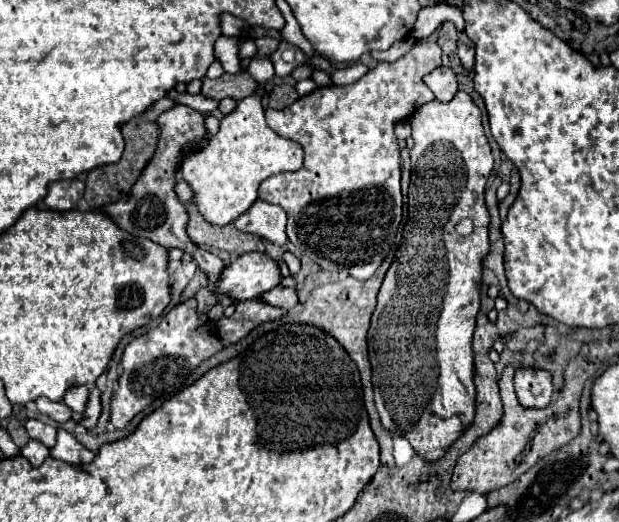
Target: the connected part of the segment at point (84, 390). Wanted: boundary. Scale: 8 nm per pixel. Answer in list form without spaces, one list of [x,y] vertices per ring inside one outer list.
[[[73,386],[65,392],[63,402],[73,410],[73,412],[83,412],[85,404],[87,404],[87,396],[89,396],[89,388],[87,386]]]

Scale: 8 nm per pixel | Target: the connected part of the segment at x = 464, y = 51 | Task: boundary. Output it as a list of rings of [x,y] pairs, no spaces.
[[[459,46],[459,60],[467,70],[473,70],[473,62],[475,62],[475,48],[473,46]]]

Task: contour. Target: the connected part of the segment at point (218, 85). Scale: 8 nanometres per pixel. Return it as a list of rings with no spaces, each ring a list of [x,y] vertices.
[[[237,72],[237,74],[223,74],[217,80],[203,78],[203,96],[223,100],[223,98],[233,98],[233,100],[243,100],[251,94],[255,94],[259,84],[251,78],[251,74]]]

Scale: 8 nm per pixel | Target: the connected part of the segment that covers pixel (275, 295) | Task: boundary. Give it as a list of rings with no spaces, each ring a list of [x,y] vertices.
[[[283,286],[271,288],[271,292],[265,292],[261,298],[263,298],[263,302],[283,308],[283,310],[291,310],[299,302],[295,288],[283,288]]]

